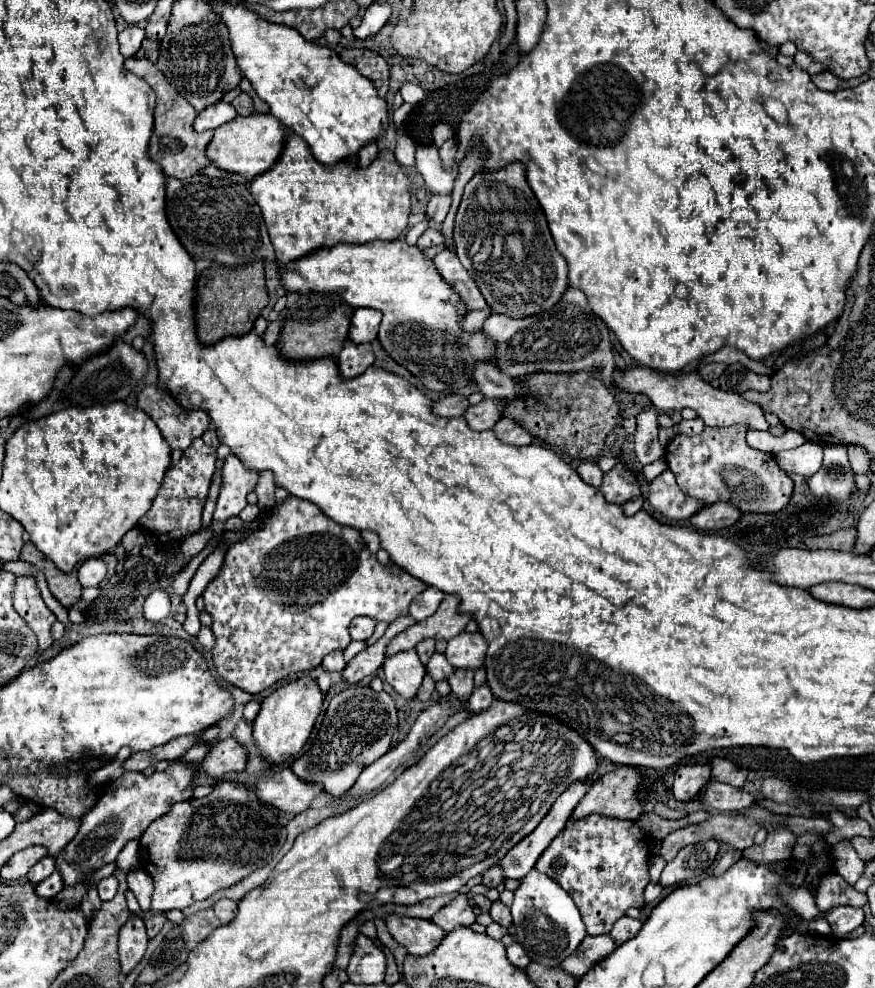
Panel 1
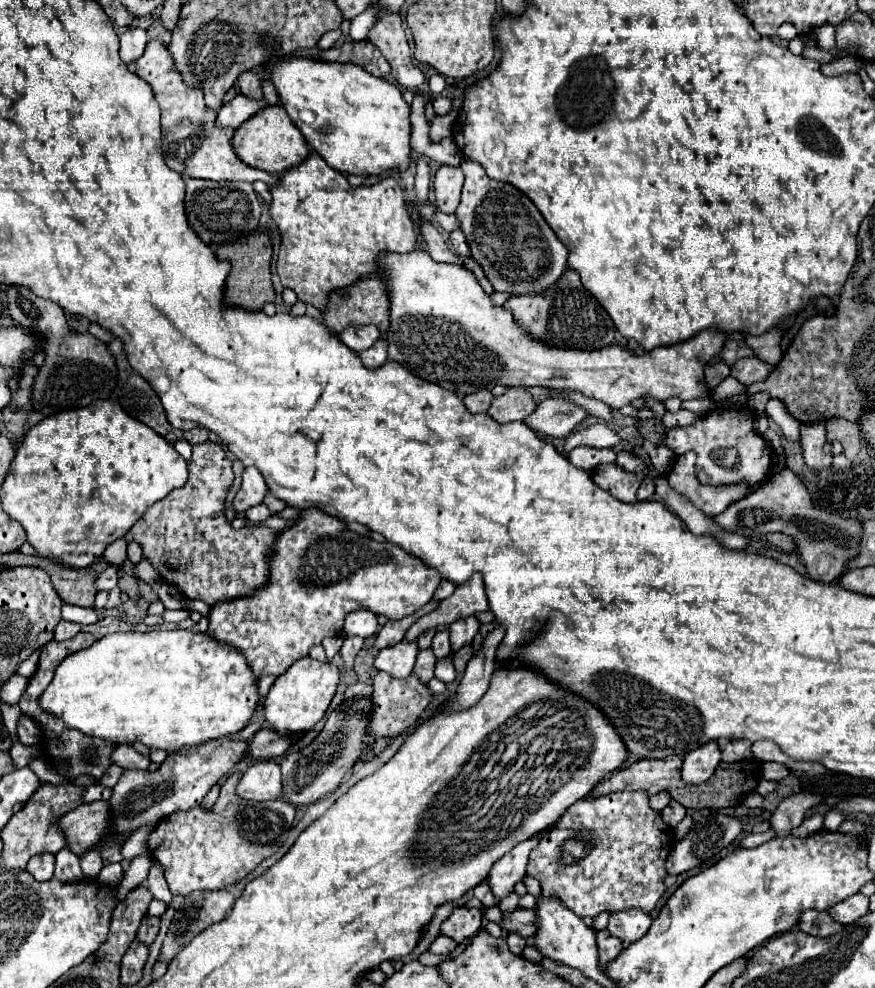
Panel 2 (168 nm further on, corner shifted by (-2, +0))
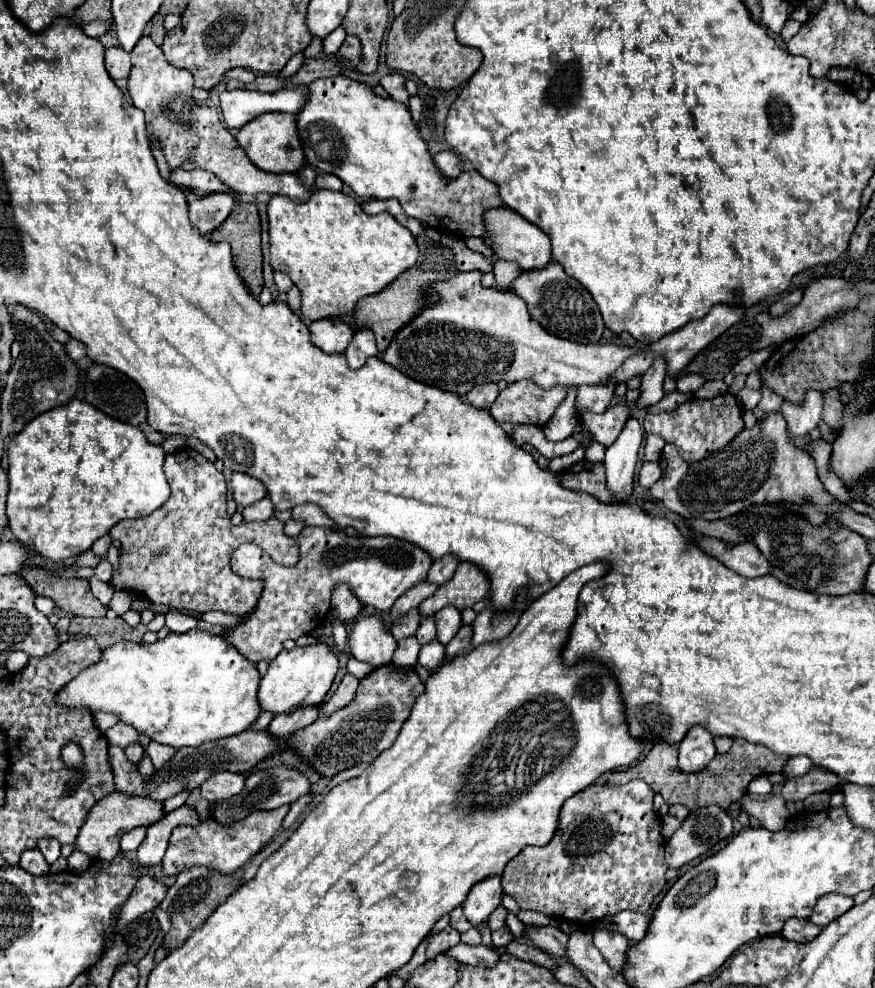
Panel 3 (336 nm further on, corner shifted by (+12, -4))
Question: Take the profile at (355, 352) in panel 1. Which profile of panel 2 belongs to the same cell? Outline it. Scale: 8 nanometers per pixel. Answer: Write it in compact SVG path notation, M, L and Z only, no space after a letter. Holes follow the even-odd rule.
M379 339L371 349L359 353L359 357L361 357L361 363L363 363L367 369L381 367L381 365L387 361L387 343L385 343L385 339Z

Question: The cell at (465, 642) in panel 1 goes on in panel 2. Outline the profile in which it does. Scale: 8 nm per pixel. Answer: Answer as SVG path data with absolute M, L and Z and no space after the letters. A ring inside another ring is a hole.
M465 617L465 619L459 619L459 621L451 623L449 633L451 633L451 649L453 649L453 653L459 651L461 647L473 643L477 631L479 631L479 621L475 617Z

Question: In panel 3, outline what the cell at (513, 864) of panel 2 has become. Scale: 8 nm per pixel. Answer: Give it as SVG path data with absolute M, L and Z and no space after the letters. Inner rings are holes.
M489 877L481 883L477 883L471 893L467 895L467 901L463 903L463 913L467 921L477 927L481 923L489 921L489 915L499 907L503 897L501 891L501 877Z

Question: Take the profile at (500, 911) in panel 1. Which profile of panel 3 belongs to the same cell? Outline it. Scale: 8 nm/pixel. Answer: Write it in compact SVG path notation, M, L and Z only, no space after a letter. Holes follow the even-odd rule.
M527 927L527 939L553 957L565 957L569 935L557 927Z

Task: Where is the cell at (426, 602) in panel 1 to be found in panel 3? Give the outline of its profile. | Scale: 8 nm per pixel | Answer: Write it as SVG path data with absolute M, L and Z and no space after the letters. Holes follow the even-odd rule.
M441 557L441 561L435 561L429 569L429 577L427 581L429 583L437 583L437 585L443 585L445 581L449 581L457 569L459 561L457 557Z

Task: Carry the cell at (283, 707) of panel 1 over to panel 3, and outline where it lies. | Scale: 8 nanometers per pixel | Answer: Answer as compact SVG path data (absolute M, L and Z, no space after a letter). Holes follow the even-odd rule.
M315 643L315 645L307 645L307 647L293 647L291 651L281 651L269 665L265 677L261 679L261 687L259 687L259 703L263 711L271 711L273 715L279 713L287 713L287 711L295 711L303 705L319 705L319 701L325 699L327 691L333 685L333 679L337 675L339 669L339 661L335 651L325 645L325 643Z

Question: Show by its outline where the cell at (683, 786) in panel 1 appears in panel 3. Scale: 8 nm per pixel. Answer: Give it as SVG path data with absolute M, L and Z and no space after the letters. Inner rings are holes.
M701 725L693 727L679 743L679 767L687 773L701 771L715 755L713 735Z

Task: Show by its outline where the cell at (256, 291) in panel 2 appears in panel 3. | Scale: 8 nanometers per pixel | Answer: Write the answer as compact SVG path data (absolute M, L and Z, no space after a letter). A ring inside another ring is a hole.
M237 203L229 219L225 219L213 233L211 241L227 241L233 247L233 261L237 265L239 275L245 279L247 287L253 295L259 295L263 289L263 255L261 255L261 223L255 203Z

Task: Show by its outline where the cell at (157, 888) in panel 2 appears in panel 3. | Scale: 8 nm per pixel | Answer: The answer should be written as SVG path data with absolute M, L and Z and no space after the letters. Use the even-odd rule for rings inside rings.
M183 805L177 811L167 813L161 821L157 821L157 825L149 825L147 827L147 837L145 837L145 841L139 845L139 849L135 853L137 863L143 865L143 867L151 867L151 865L161 863L161 859L165 855L165 849L167 849L169 835L173 831L173 827L177 827L181 823L197 825L199 817L191 807Z

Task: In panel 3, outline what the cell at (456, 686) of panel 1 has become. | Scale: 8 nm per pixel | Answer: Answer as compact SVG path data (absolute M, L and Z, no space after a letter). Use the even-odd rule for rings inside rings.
M463 625L457 635L449 641L449 645L445 647L447 657L455 657L459 653L467 653L471 649L471 635L473 635L473 627L471 625Z

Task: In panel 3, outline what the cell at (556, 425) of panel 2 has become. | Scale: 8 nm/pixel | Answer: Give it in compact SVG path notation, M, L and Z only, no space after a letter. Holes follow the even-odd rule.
M611 381L607 385L581 385L575 401L577 409L603 413L615 395L615 387L617 387L617 381Z

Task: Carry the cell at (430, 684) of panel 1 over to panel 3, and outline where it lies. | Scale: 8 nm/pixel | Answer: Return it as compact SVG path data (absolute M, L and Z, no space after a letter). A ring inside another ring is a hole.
M407 637L397 641L397 651L393 653L393 665L397 667L415 667L419 655L419 641L415 637Z

